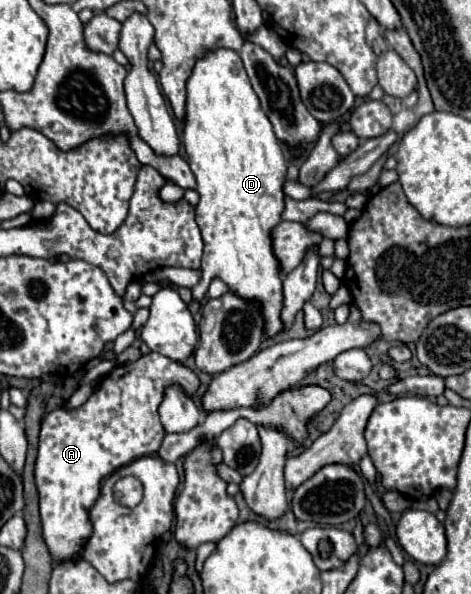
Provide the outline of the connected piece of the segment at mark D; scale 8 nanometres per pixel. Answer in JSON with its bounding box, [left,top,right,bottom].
[183,49,287,337]

